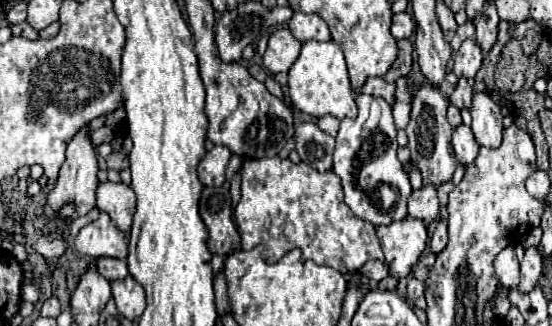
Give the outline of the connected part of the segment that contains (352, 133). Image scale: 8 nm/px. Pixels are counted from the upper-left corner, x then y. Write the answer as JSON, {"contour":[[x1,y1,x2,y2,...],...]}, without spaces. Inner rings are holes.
{"contour":[[373,98,365,110,371,110,371,116,367,122,363,122,363,116,351,120,341,120,341,128,337,134,335,154,333,154,332,170,341,178,341,186,345,192,345,204,363,220,379,226,379,224,391,224,393,220,401,220,407,216,407,198,411,194,409,174,403,170,403,164,397,160,397,128,393,124,391,106,385,100],[381,186,389,186,395,192,393,204,379,202,379,194,375,194]]}

